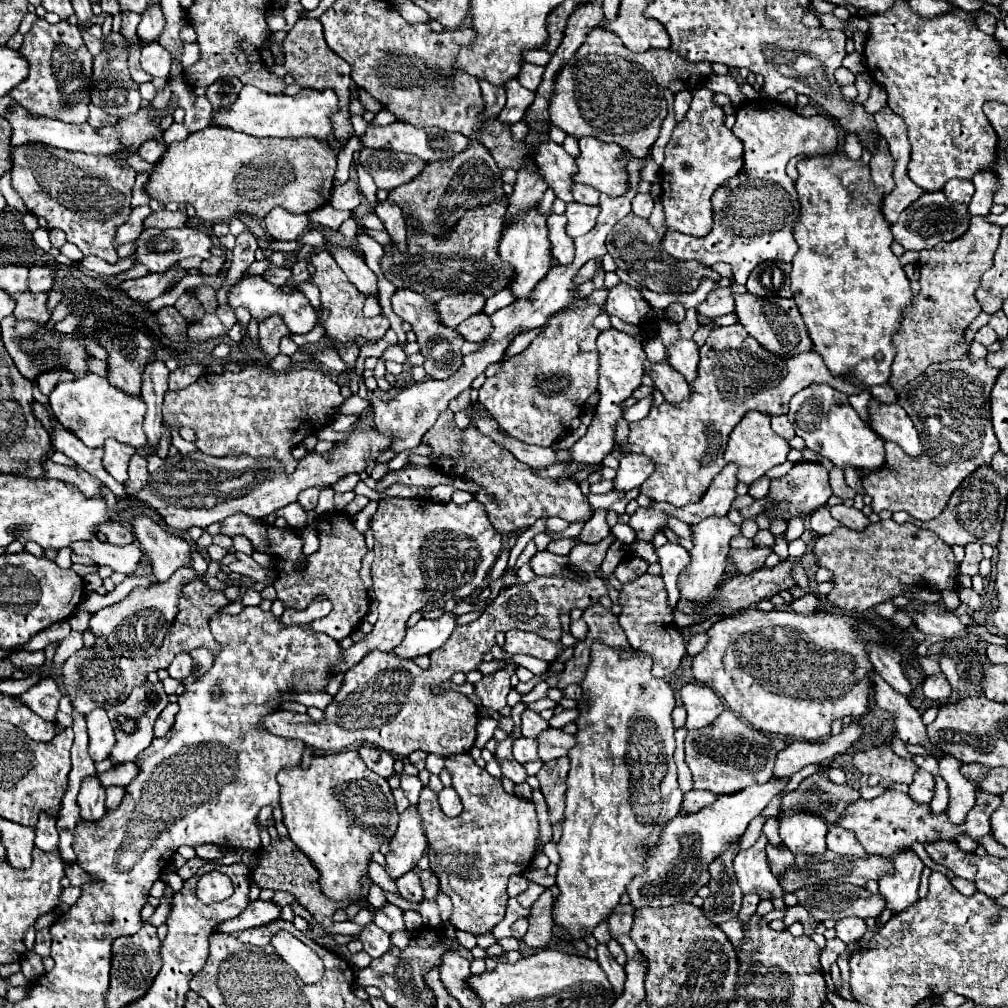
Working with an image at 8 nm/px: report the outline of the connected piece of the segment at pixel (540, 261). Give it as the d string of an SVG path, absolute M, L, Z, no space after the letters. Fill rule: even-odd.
M532 208L522 220L512 222L512 226L508 226L506 234L500 240L498 254L500 254L500 260L510 264L514 270L512 282L508 286L508 290L514 294L514 300L532 300L534 288L548 274L550 262L552 262L546 218L542 214L536 214L536 208Z

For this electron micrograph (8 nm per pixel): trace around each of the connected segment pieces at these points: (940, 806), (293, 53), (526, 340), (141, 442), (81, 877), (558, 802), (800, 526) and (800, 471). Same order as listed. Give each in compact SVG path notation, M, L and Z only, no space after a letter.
M934 774L934 782L936 782L936 794L930 802L932 812L942 812L948 806L948 784L944 782L944 778L940 774Z
M298 20L286 34L284 40L284 68L288 72L294 74L294 78L304 86L304 88L314 88L314 90L324 90L324 88L334 88L340 100L340 114L336 114L336 118L332 118L332 122L336 122L336 128L340 130L340 134L344 134L344 130L348 130L348 134L354 134L354 128L350 124L350 114L348 114L348 98L350 98L350 84L348 76L350 76L350 66L348 62L344 62L338 54L334 54L328 44L324 42L324 34L322 34L322 26L320 20Z
M553 315L548 317L546 323L542 327L530 330L528 332L525 332L523 334L516 336L514 338L514 340L508 346L504 357L502 358L502 360L499 363L502 364L502 362L504 362L504 360L507 360L508 358L510 358L516 354L519 354L520 352L525 350L530 345L532 340L547 326L549 319L552 316Z
M86 372L84 378L76 378L72 382L58 382L48 396L52 412L60 418L62 426L68 426L78 438L84 440L86 446L104 446L108 438L130 444L134 448L146 446L146 436L142 432L142 420L146 412L146 404L142 398L132 398L122 390L108 384L106 378Z
M64 862L64 872L72 886L82 886L84 882L90 882L88 874L84 874L84 870L76 862Z
M566 756L544 762L536 778L540 780L540 790L548 804L550 822L564 820L564 802L566 802L566 774L570 770L570 760Z
M799 515L788 522L788 527L786 530L787 542L798 539L803 534L805 518Z
M796 462L784 478L770 482L772 502L790 502L788 518L798 510L810 514L814 508L824 506L830 496L832 488L828 484L828 470L824 470L820 462Z

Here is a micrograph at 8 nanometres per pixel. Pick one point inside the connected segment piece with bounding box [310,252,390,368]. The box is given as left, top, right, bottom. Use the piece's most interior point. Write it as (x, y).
(342, 317)

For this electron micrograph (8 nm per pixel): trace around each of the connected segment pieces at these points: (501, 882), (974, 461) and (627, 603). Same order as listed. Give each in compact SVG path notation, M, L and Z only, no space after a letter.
M470 754L446 758L446 770L454 774L454 788L464 810L460 816L448 818L438 804L436 792L430 788L420 792L418 810L430 844L430 870L438 876L440 890L448 894L454 904L450 924L458 930L480 936L488 934L504 918L508 878L526 872L540 846L536 806L516 794L506 794L500 780L476 766Z
M968 358L954 360L954 362L942 362L942 364L932 364L924 374L914 378L898 394L898 404L908 412L916 430L920 430L920 438L924 442L924 458L914 460L914 458L908 458L896 446L886 448L886 464L880 468L880 472L872 472L870 476L862 480L862 488L866 490L868 496L872 496L874 512L904 510L922 522L934 520L944 510L956 486L966 476L970 476L974 470L992 462L994 454L998 452L998 440L990 424L990 390L998 374L1000 372L996 368L988 368L984 360L980 360L978 364L972 364Z
M644 574L640 580L632 584L624 584L620 590L620 626L624 628L628 642L634 650L642 650L652 656L652 676L666 678L670 676L678 666L684 650L684 640L680 638L680 632L676 626L672 626L672 608L666 604L666 588L660 576Z

